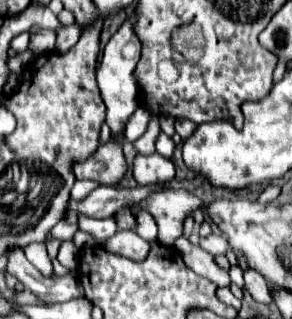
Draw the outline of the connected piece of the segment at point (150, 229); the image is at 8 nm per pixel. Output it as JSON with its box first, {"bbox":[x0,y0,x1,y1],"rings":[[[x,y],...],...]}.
{"bbox":[134,211,158,241],"rings":[[[140,211],[140,213],[136,213],[136,219],[138,219],[138,227],[134,231],[146,241],[154,241],[158,235],[158,227],[156,227],[154,217],[146,211]]]}

